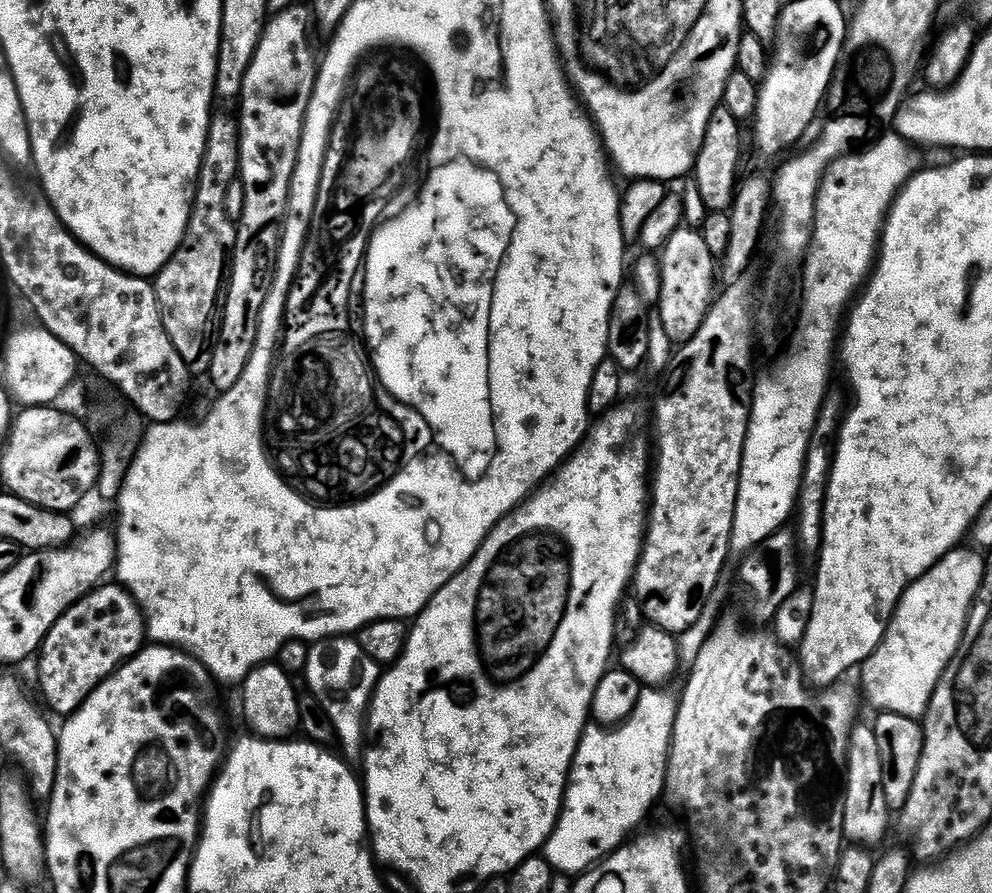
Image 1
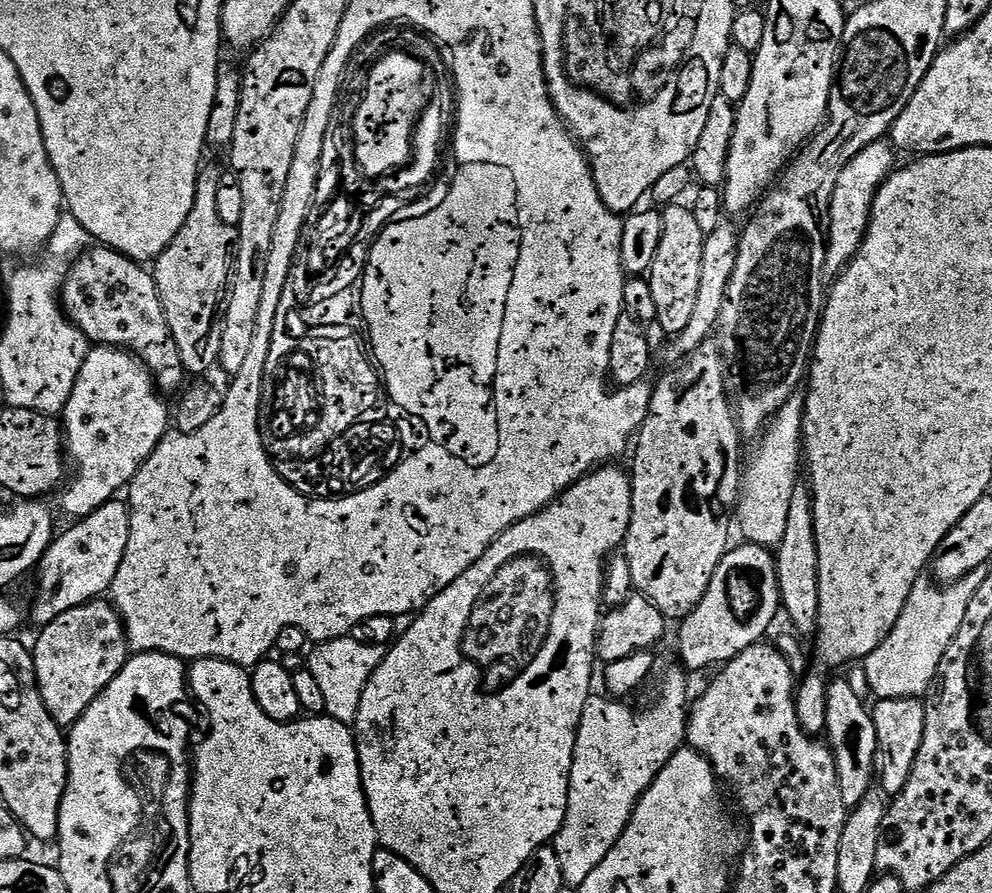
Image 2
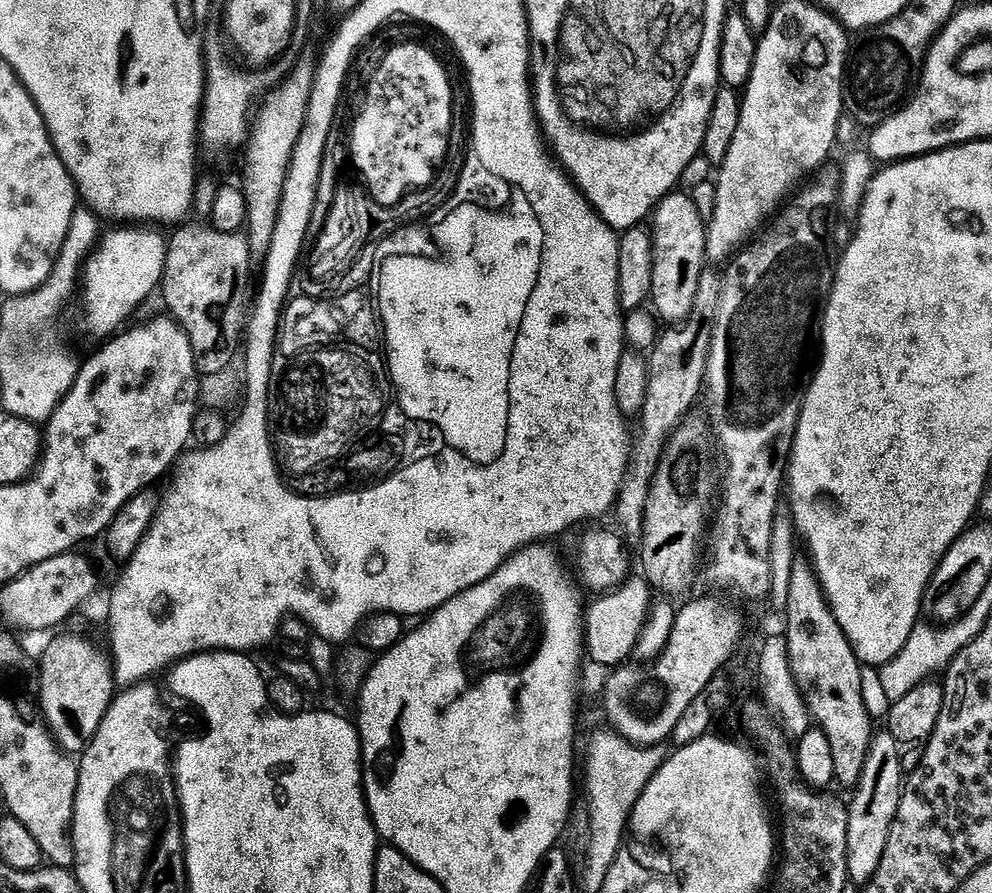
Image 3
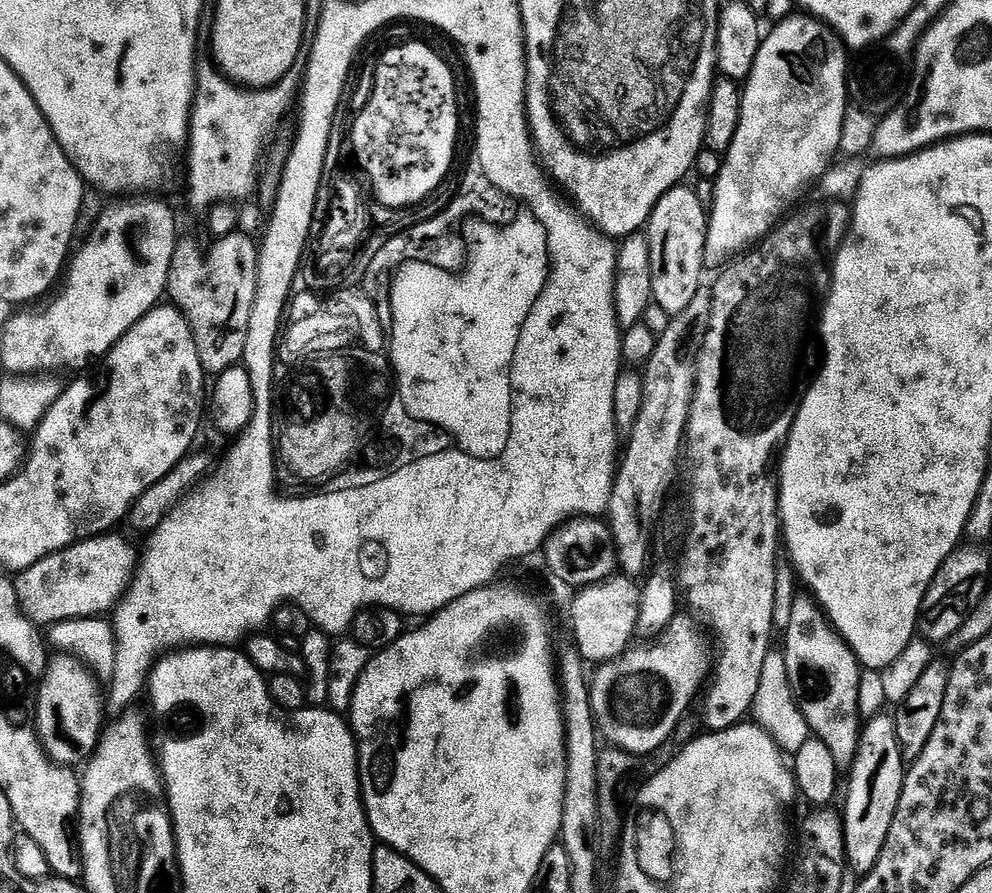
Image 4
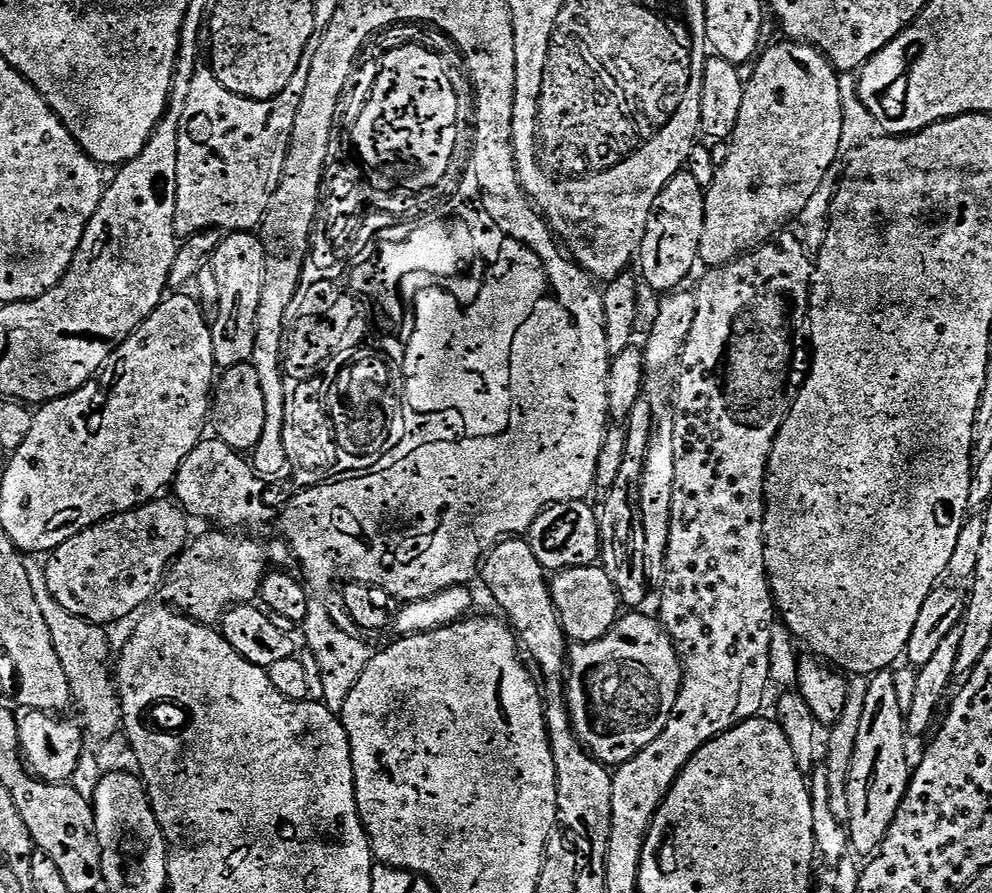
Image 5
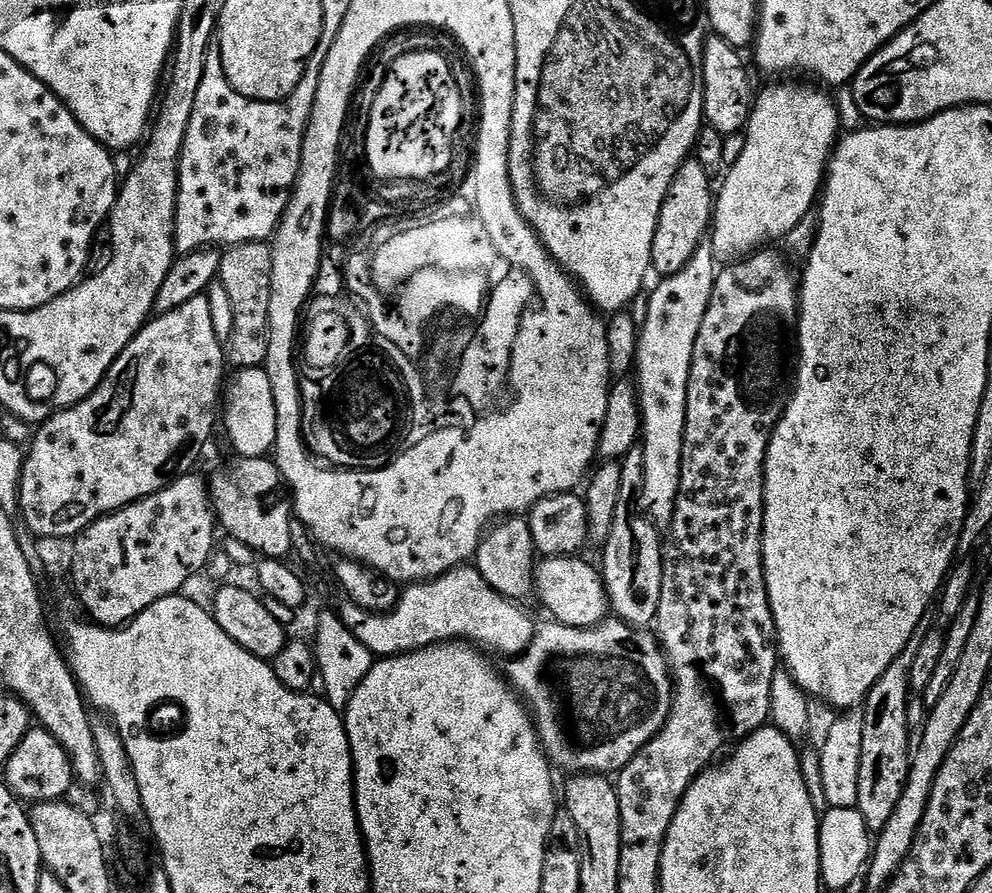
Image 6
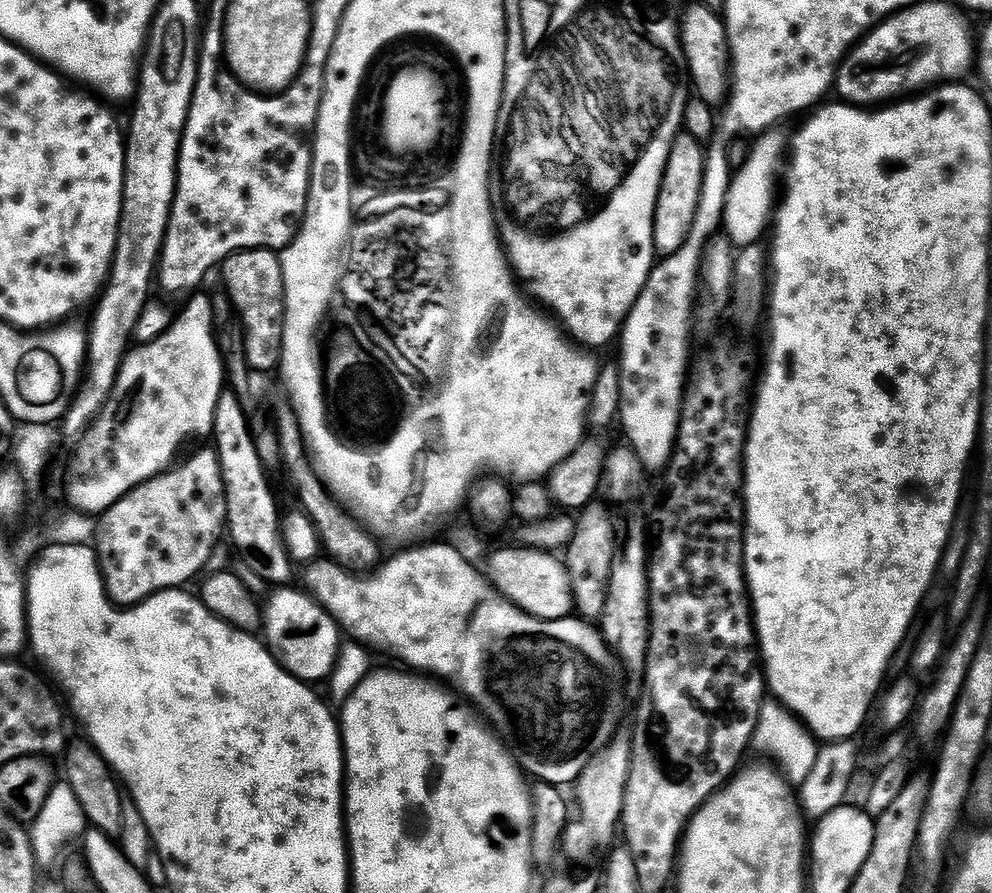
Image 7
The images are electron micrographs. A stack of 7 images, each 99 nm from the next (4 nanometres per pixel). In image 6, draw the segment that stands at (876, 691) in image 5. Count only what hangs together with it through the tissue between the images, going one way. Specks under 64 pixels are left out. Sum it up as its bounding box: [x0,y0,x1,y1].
[856,612,934,832]

